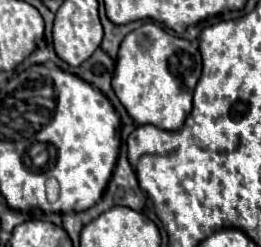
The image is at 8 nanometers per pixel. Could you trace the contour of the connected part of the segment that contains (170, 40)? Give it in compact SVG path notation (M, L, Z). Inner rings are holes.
M144 23L140 29L128 33L120 45L118 59L116 59L116 71L112 79L112 89L128 115L138 123L138 125L156 125L166 131L176 131L184 125L186 117L192 111L192 91L200 79L202 73L202 57L198 47L194 47L190 41L180 39L176 35L170 35L156 23Z

